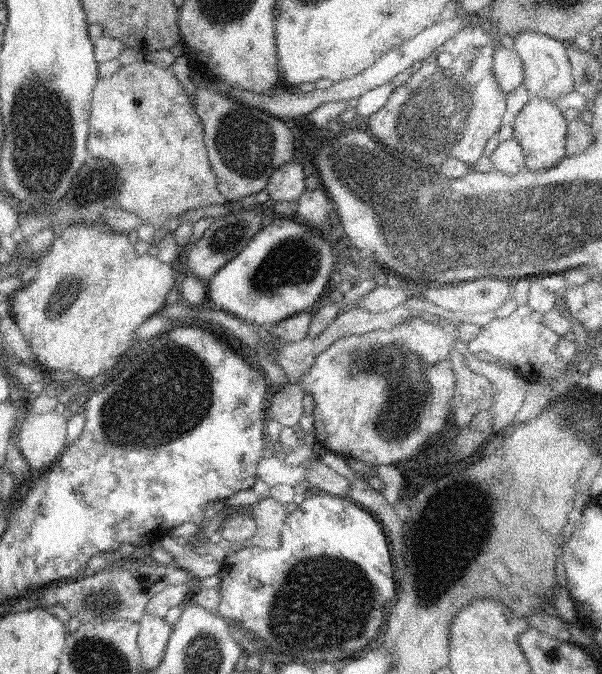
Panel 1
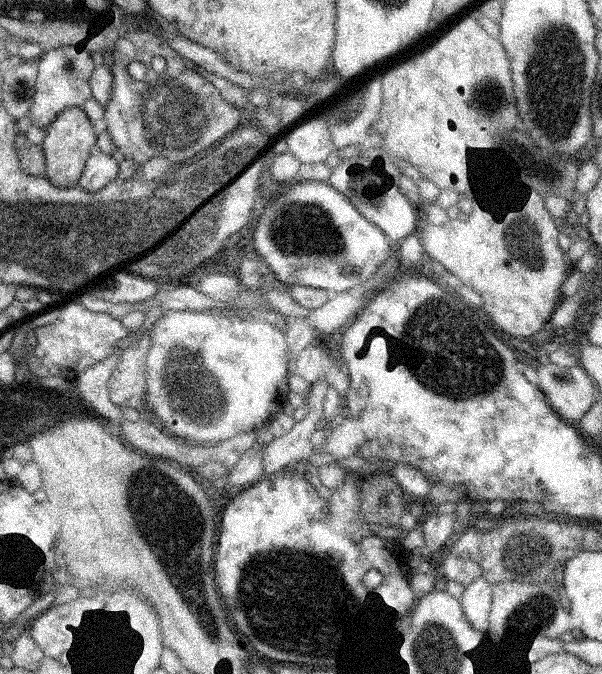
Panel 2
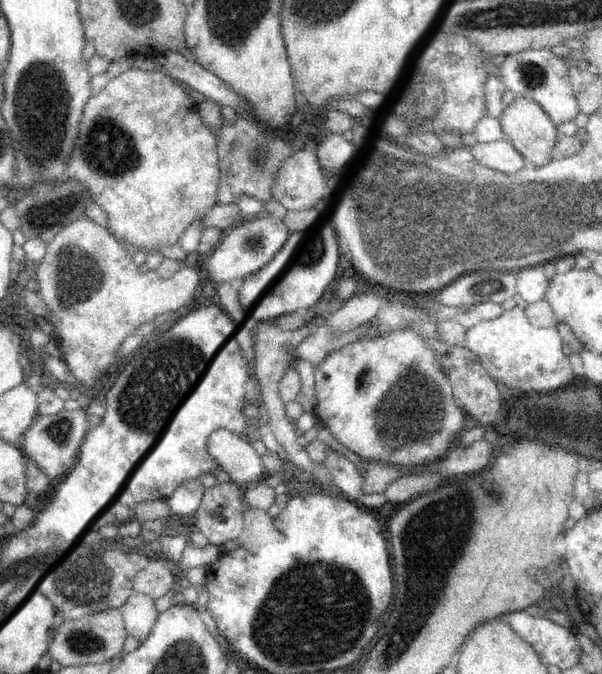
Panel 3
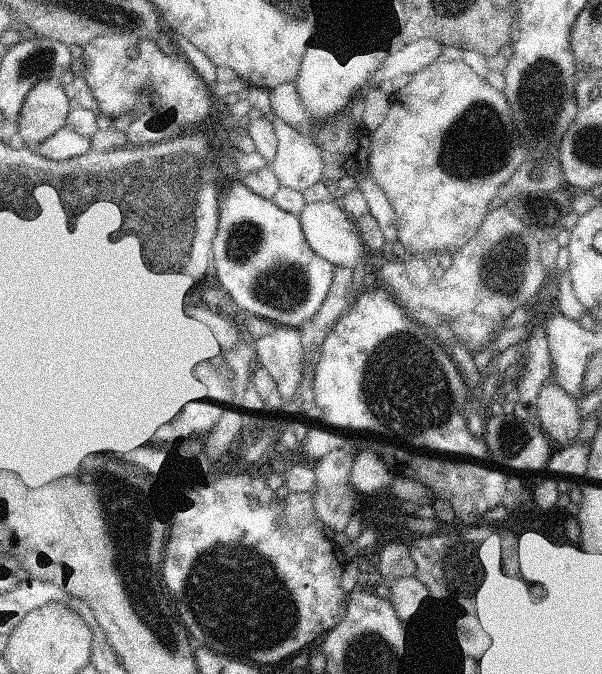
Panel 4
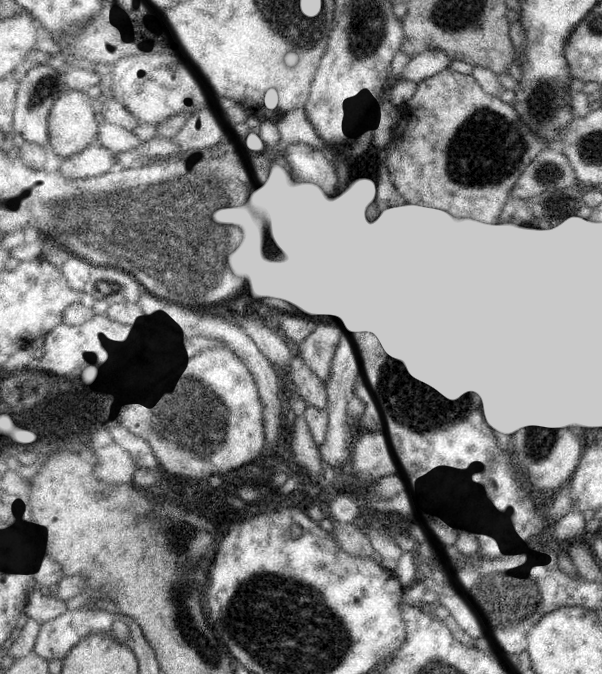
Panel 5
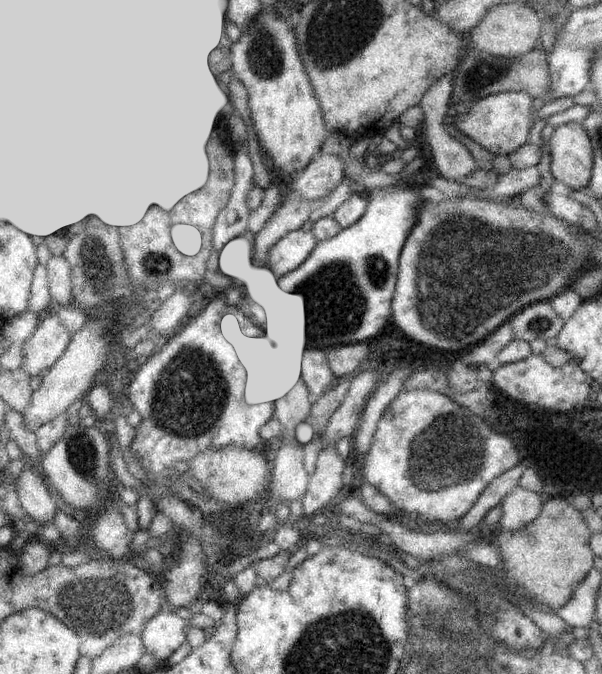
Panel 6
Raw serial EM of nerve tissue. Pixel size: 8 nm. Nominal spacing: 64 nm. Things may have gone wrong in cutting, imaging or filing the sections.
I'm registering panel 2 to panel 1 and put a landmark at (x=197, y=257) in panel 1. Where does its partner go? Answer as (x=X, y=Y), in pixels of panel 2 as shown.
(x=408, y=219)

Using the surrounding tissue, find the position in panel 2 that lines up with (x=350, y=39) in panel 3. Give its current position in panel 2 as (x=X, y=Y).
(x=268, y=23)

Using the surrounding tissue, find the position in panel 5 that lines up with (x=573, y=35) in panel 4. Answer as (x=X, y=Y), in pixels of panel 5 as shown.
(x=575, y=51)

